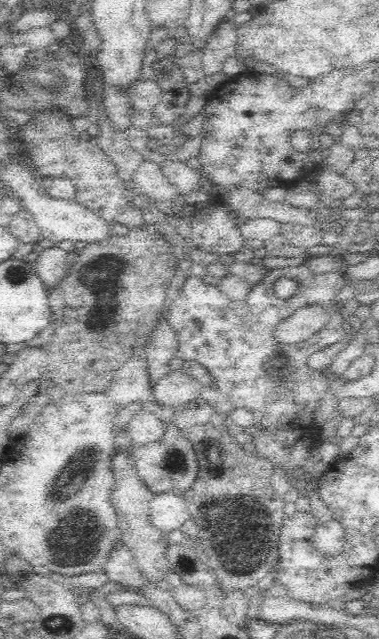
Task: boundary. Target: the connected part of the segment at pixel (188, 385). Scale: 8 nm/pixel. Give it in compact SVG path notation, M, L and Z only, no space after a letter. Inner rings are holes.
M169 371L161 381L153 385L153 397L157 403L182 404L201 395L201 385L195 377L183 371Z

